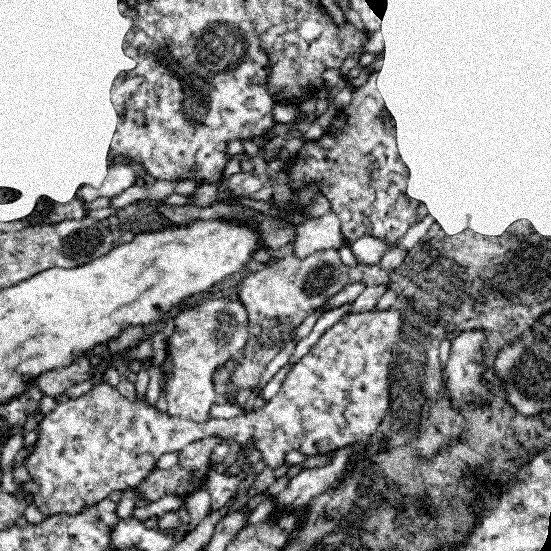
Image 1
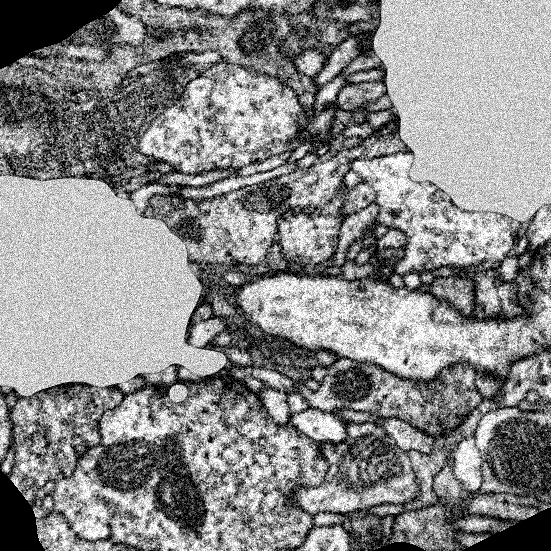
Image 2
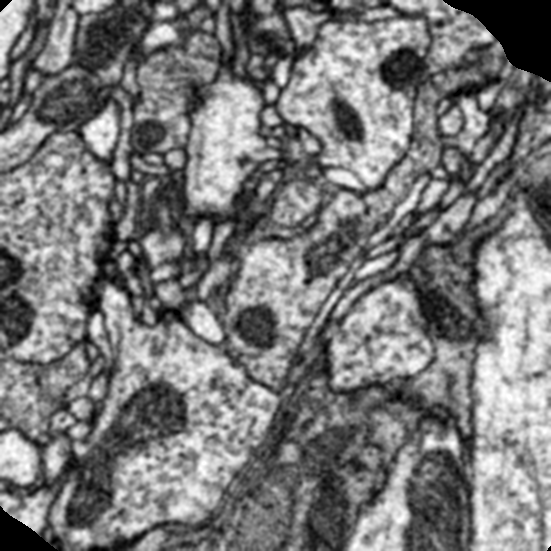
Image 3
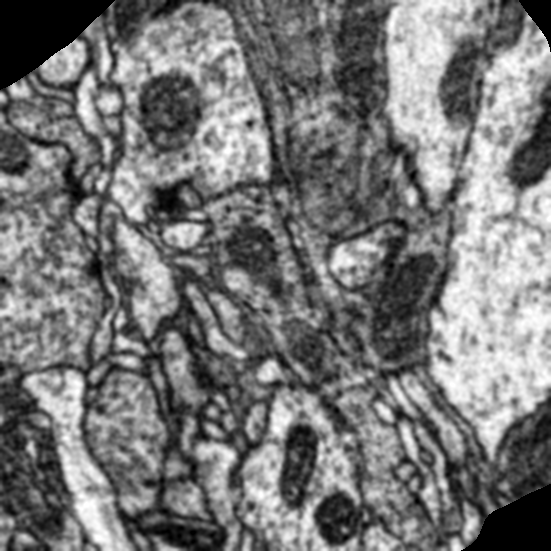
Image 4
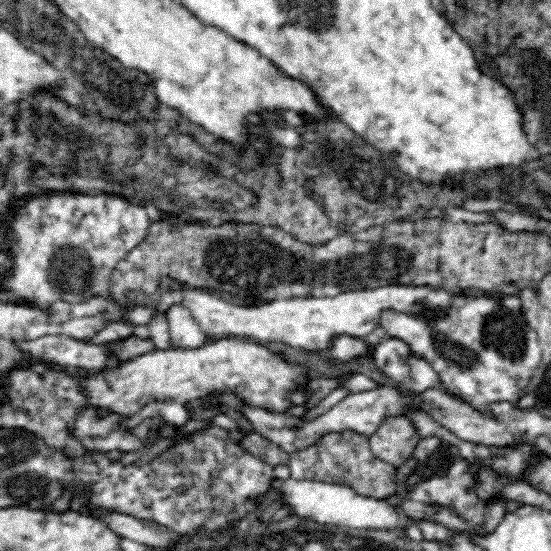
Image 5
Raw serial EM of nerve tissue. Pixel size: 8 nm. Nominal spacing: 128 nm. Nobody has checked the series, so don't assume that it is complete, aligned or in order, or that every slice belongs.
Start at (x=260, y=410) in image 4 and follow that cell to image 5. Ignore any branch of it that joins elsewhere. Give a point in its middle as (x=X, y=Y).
(x=413, y=374)

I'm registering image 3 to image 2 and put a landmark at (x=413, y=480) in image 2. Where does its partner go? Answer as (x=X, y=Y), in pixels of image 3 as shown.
(x=78, y=52)

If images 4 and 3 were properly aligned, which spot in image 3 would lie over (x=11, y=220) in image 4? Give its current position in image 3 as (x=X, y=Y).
(x=15, y=256)

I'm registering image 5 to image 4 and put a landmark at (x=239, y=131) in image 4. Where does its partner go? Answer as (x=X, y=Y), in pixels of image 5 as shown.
(x=114, y=214)

